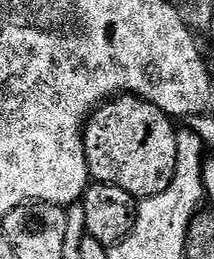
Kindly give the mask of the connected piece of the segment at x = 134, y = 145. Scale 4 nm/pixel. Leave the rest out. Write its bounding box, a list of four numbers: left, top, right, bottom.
[84,95,178,199]

